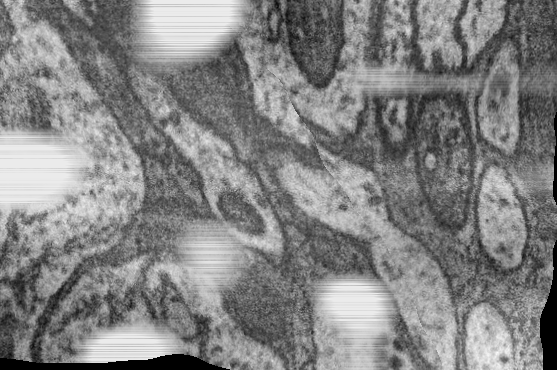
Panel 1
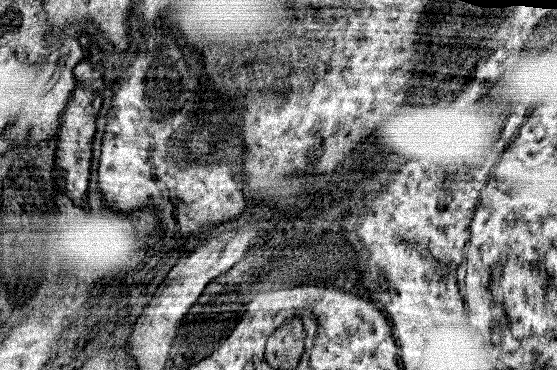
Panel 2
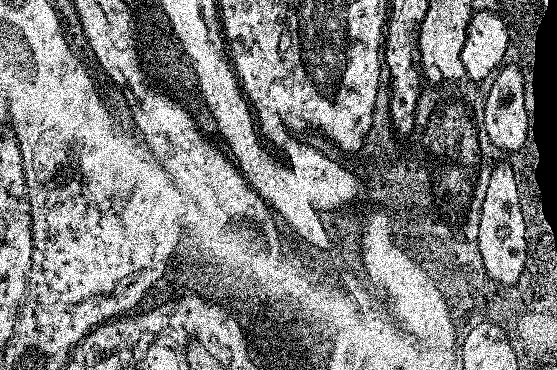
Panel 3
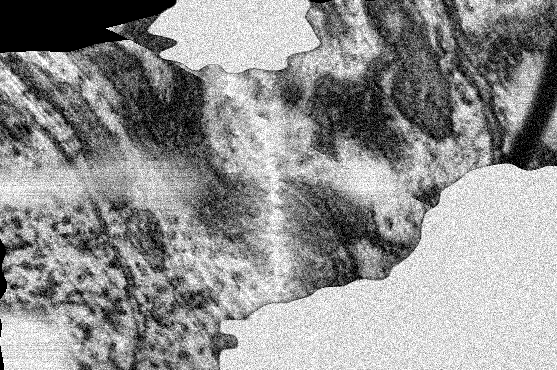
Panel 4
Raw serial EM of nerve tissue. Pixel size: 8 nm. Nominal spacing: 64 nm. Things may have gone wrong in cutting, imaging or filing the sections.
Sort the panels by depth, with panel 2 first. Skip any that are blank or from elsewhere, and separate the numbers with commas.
2, 4, 1, 3

